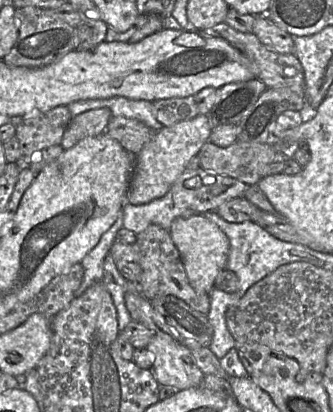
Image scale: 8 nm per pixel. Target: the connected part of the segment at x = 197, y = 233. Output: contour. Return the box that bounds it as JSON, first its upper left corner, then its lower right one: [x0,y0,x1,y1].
[170,214,230,295]

